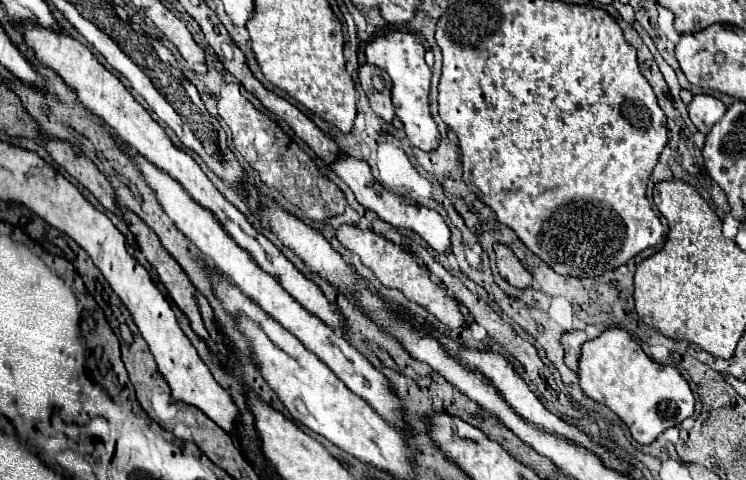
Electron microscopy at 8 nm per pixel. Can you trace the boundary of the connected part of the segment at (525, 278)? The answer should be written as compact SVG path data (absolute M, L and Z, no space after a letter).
M494 246L496 252L496 266L498 272L516 288L528 288L532 286L532 276L526 272L526 268L518 262L514 252L508 246Z

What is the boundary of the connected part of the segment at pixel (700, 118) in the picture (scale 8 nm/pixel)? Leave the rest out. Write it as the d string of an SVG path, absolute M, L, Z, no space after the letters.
M696 94L694 100L688 106L692 124L702 132L708 134L710 128L724 116L726 106L722 100L710 96L710 94Z

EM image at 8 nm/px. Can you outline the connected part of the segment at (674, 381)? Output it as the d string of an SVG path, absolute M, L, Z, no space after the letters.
M608 328L604 330L598 338L588 340L582 346L582 356L580 356L580 388L584 390L586 396L592 400L608 406L612 412L620 416L620 420L630 428L632 438L638 444L650 444L654 442L664 430L680 424L684 418L692 416L694 412L694 394L688 386L688 382L682 378L682 374L674 366L662 366L654 360L650 360L640 344L622 328Z

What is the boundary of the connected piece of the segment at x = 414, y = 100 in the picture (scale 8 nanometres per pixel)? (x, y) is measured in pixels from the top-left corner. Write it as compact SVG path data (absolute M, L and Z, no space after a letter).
M394 30L382 36L376 36L374 40L368 42L366 46L366 58L370 64L376 64L380 68L384 68L392 82L392 104L396 110L396 116L404 122L404 132L408 136L408 140L424 150L424 152L432 152L438 148L440 142L440 132L436 122L432 120L430 108L428 108L428 94L430 94L430 68L424 62L424 46L420 44L420 40L410 34L410 32L402 32L402 30Z

